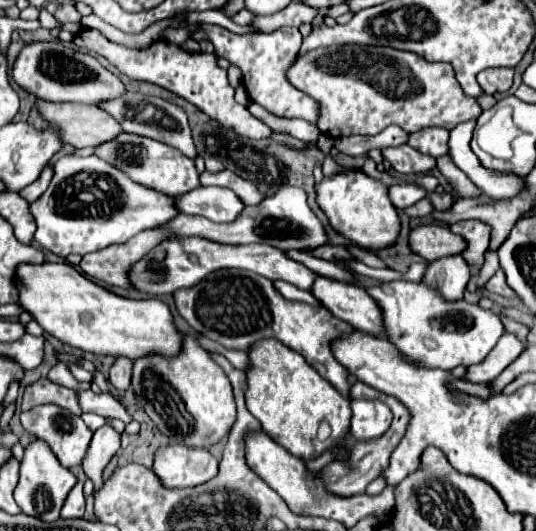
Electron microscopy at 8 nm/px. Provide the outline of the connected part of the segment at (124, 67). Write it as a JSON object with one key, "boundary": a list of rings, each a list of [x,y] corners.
{"boundary":[[[97,30],[79,32],[75,36],[73,44],[81,50],[89,50],[89,52],[103,56],[109,64],[113,64],[121,74],[129,76],[131,80],[151,82],[151,84],[157,84],[157,86],[185,98],[187,102],[195,104],[201,112],[215,118],[221,126],[225,126],[225,128],[229,128],[245,138],[269,138],[271,136],[271,130],[261,120],[251,116],[251,112],[245,106],[239,106],[235,102],[233,88],[227,82],[227,72],[217,66],[215,54],[205,54],[205,52],[189,54],[189,52],[183,52],[179,46],[169,44],[169,42],[161,42],[161,40],[153,42],[145,50],[129,50],[129,48],[123,48],[115,42],[109,42]]]}

